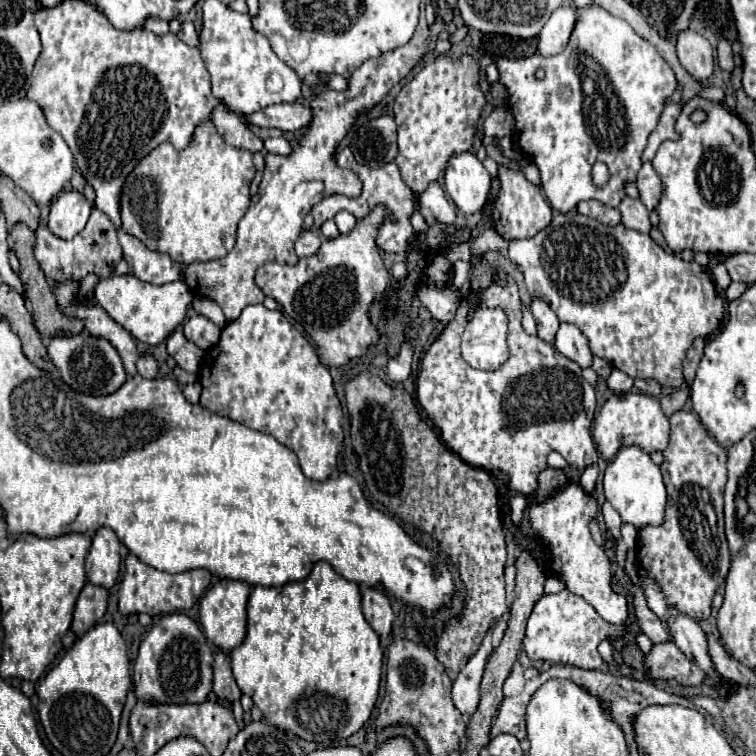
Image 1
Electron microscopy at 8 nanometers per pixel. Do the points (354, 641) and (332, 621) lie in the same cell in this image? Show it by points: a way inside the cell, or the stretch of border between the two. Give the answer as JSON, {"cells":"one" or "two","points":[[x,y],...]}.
{"cells":"one","points":[[341,631]]}

